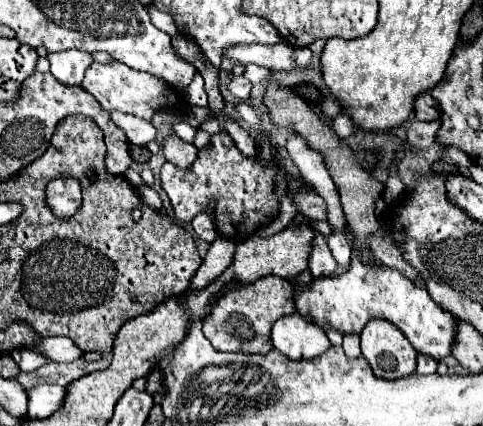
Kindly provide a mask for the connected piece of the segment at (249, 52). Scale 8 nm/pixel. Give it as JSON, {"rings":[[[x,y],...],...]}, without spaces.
{"rings":[[[284,41],[276,45],[238,45],[230,47],[226,51],[228,59],[234,59],[242,65],[254,63],[266,69],[276,69],[276,71],[294,71],[296,61],[294,61],[294,49],[286,45]]]}

